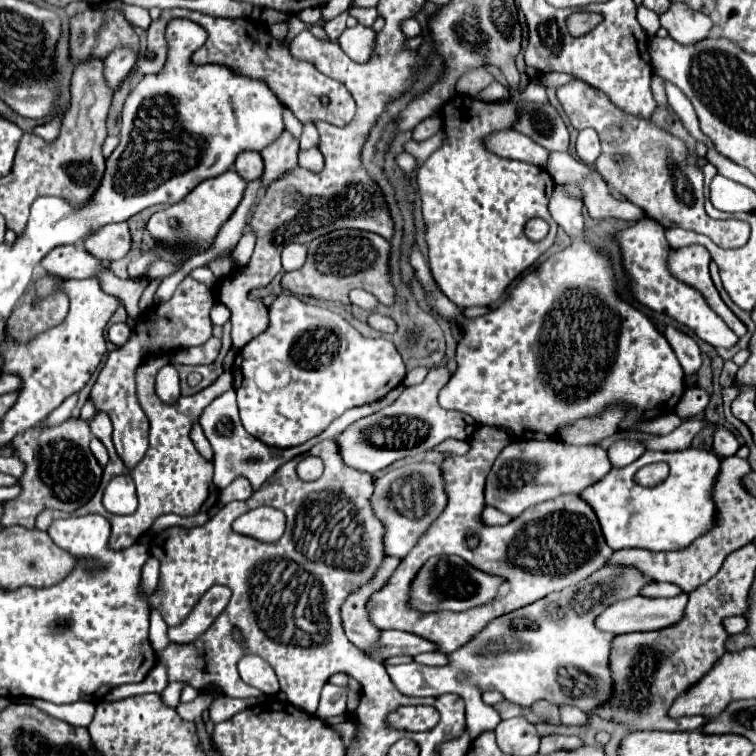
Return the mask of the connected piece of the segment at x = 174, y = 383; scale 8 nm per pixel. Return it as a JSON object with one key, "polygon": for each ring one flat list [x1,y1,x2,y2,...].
{"polygon":[[170,364,162,366,156,374,156,394,164,404,174,404,182,394,180,394,180,378,178,370]]}

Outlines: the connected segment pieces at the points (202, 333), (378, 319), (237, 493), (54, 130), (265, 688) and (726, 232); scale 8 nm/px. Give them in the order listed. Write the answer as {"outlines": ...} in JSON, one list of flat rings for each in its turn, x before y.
{"outlines":[[[186,276,174,296,164,302,162,306,148,308,144,312,142,322,132,328,132,336,128,344,116,348,108,354,108,360,98,374,98,380,90,392,90,398,96,404,96,410,102,410,110,416,114,424,114,448,126,468,134,468,148,450,148,418,144,416,140,404,136,402,136,384,134,384,134,372,142,364,144,356,154,354,172,354,178,348,190,348,190,346,202,346,212,336,212,322,210,322,210,308,214,306,214,294,208,292,208,286,202,282]],[[370,314,368,316,368,324,374,330,380,330,384,334,394,334,398,330,398,324,390,316,382,316,382,314]],[[238,476,230,486,226,486,220,492,220,502,228,504,232,500,246,500,252,492,248,492,248,480,244,476]],[[58,114,56,118,48,120,46,124,40,124,40,126,36,126,32,132,34,132,36,136,44,138,44,140,54,140,54,138,58,136,58,132,60,132,60,122,62,122,62,116]],[[244,654,238,662,240,678,264,694,278,694,280,685,272,666,256,654]],[[572,80,558,88,558,102,562,104,570,124,576,130,594,128,600,136,602,156,596,160,596,172,612,184,630,202,640,206,650,218,664,228,684,228,708,236,720,248,740,248,750,238,750,224,742,220,714,220,704,212,704,176,700,168,686,164,686,148,668,132,656,128,652,120,640,120,620,112,610,100,592,86]]]}

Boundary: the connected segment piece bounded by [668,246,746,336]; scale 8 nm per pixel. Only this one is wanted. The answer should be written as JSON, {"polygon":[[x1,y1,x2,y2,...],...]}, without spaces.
{"polygon":[[684,246,684,248,678,248,678,250,670,250,668,268,670,268,672,276,676,276,680,282,684,282,684,284,696,288,698,292,702,292,708,306,728,324,728,328,736,336,744,336,746,326,722,302,716,286,712,284,710,270,708,270,710,260,712,260,710,252,704,246]]}

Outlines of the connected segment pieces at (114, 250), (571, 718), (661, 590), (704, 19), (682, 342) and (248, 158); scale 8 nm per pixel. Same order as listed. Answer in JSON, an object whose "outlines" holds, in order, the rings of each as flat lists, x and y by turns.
{"outlines":[[[127,222,108,224,84,240,84,248,98,260,120,260,130,250,130,230]],[[562,704,558,706,560,710,560,720,562,724,586,724,586,714,582,710,578,710,576,706,568,706,568,704]],[[646,584,640,590,640,596,646,596,646,598,670,598,678,594,680,594,680,588,676,588,674,584]],[[672,4,670,10,660,18,660,24,668,30,668,36,682,46,692,46,706,40,714,26,710,16,692,12,690,8,684,8,684,4]],[[667,326,664,336,670,342,670,346,672,346,672,350,674,350,684,374,686,374,684,378,685,385,689,387,695,386,698,379,698,368,702,364,698,344,690,336,686,336,684,332,676,330,674,326]],[[240,152,234,168,244,180,254,180,254,178,262,176,264,162,260,160,260,152]]]}

